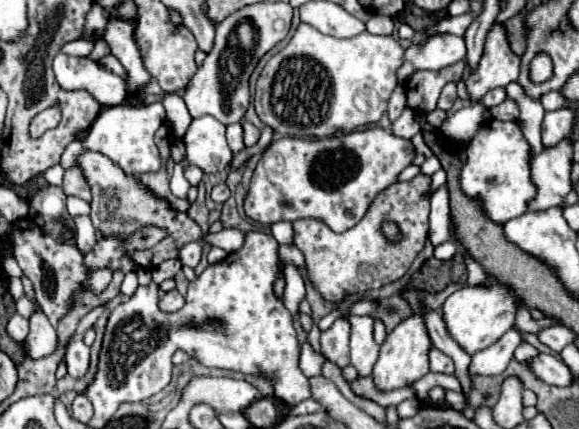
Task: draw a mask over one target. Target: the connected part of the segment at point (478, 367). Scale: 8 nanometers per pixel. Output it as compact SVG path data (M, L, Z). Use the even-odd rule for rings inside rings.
M516 329L506 331L494 345L472 355L472 375L500 375L514 357L514 349L522 343L522 335Z

